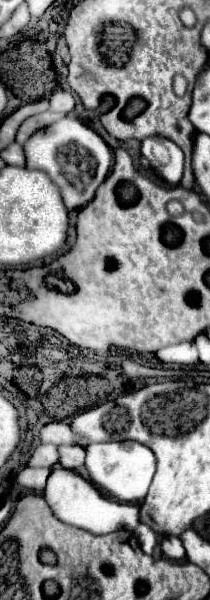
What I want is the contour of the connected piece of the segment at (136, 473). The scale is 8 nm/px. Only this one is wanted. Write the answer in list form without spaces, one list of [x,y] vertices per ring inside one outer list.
[[[100,442],[86,446],[86,468],[94,486],[120,502],[140,502],[148,494],[156,472],[156,456],[138,442]]]

